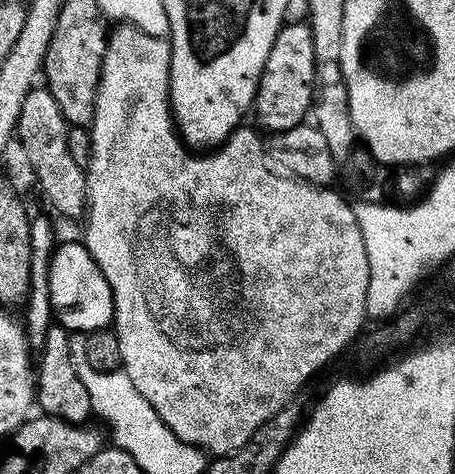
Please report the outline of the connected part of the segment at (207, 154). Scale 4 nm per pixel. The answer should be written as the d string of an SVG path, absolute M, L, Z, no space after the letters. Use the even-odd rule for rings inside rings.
M119 23L110 30L89 132L91 161L85 167L87 230L81 236L81 241L87 246L97 267L101 267L113 294L113 332L121 343L121 369L128 373L137 390L152 404L173 435L215 457L236 453L245 447L245 443L249 443L253 431L257 431L261 423L292 404L294 397L291 396L318 369L325 368L355 336L356 340L364 332L363 321L368 320L369 255L365 255L365 239L361 239L355 205L347 202L341 194L334 193L334 188L311 185L290 175L278 177L269 164L264 138L259 138L246 127L234 129L222 145L210 151L199 152L188 148L179 136L175 118L171 115L170 40L167 37L150 37L135 25Z

